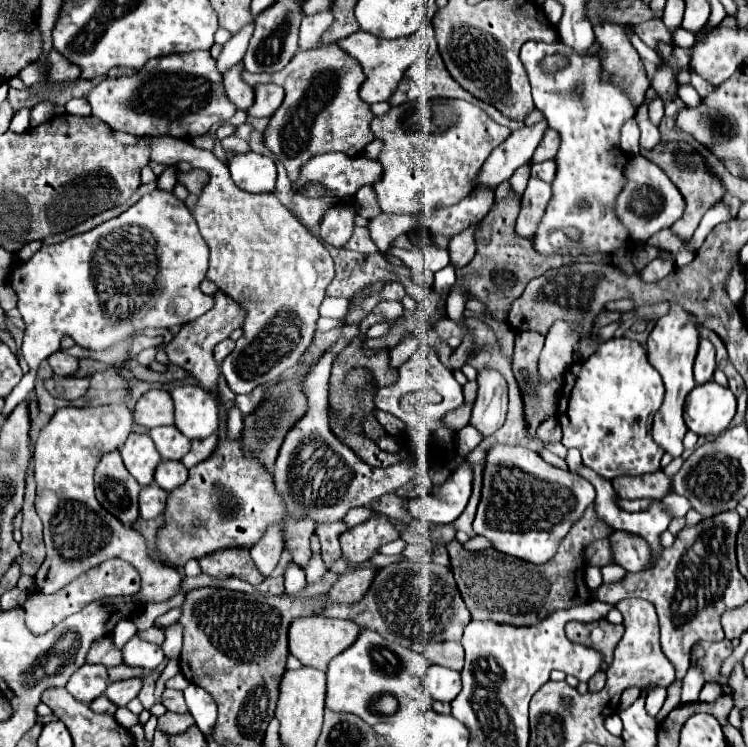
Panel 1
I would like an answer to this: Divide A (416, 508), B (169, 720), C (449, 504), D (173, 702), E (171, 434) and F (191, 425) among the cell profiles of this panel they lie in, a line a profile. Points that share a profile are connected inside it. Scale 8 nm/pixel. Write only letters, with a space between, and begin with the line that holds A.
A C
B
D
E
F

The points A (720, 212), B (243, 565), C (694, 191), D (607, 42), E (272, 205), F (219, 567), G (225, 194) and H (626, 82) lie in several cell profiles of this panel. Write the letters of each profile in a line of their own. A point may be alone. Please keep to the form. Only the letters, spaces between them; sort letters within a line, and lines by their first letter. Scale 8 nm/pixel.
A
B F
C
D H
E G

